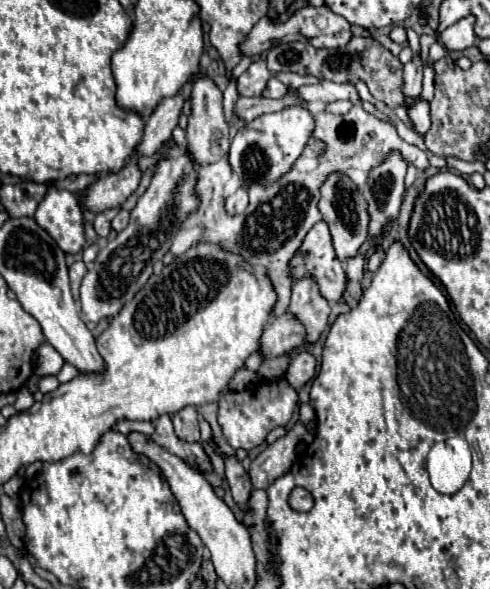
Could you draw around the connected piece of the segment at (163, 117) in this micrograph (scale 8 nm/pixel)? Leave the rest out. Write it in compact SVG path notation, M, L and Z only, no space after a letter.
M184 85L184 89L174 95L174 97L166 97L158 103L158 107L150 113L150 117L146 119L146 129L144 129L144 139L138 145L136 151L136 159L140 155L154 155L156 149L160 149L160 145L172 137L174 127L178 125L178 115L182 109L182 103L188 99L188 85Z

